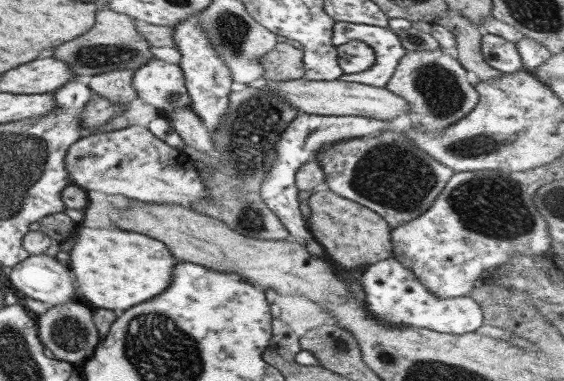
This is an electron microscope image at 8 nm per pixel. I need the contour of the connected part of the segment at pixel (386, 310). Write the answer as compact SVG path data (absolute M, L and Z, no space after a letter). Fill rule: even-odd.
M396 258L377 261L365 266L361 275L362 292L367 310L379 321L394 326L424 327L438 333L475 332L483 323L482 307L471 295L440 299L430 293L414 276L414 272L404 267Z

